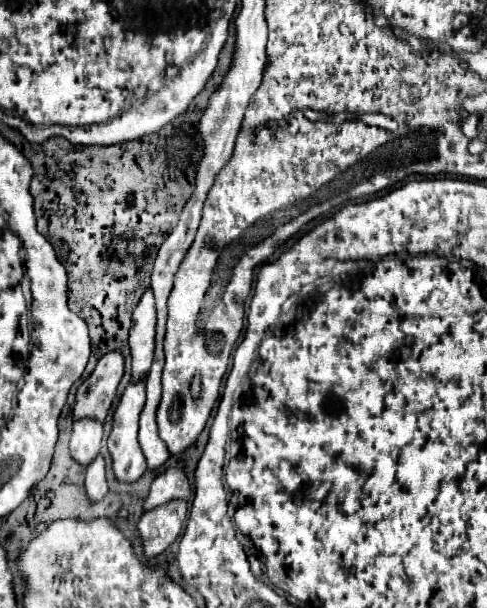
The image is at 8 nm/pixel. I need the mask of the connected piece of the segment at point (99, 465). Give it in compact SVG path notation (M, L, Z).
M99 453L91 465L87 467L87 479L85 479L85 487L89 493L91 501L99 501L105 493L107 493L107 477L105 477L105 461L103 455Z

